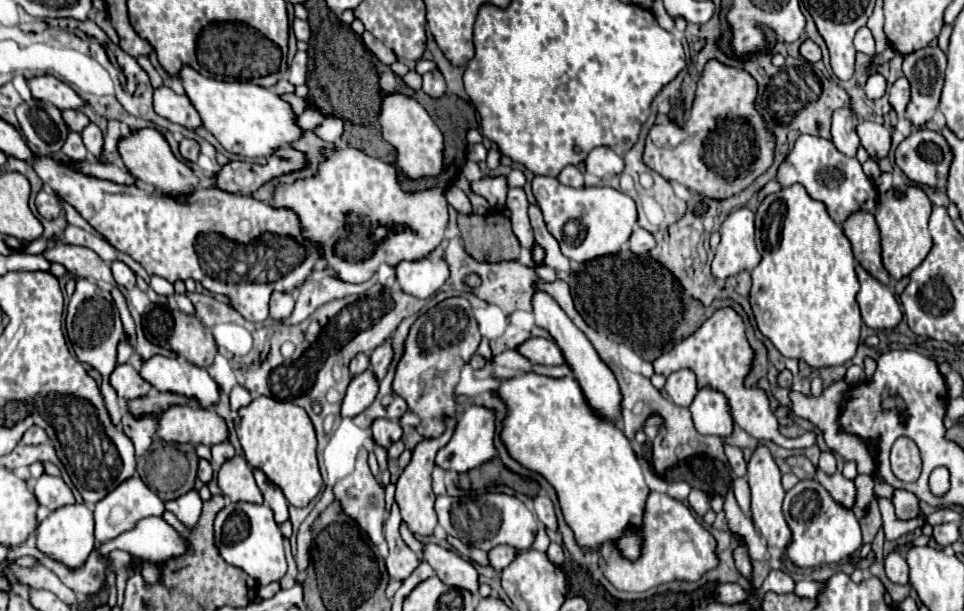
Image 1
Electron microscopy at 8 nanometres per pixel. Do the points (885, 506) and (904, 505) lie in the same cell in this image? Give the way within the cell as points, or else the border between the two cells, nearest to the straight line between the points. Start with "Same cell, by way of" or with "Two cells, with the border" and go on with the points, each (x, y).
Two cells, with the border (890, 499), (890, 502), (894, 505), (894, 510), (896, 510), (896, 518), (898, 520), (914, 520), (914, 518), (922, 516), (923, 513)

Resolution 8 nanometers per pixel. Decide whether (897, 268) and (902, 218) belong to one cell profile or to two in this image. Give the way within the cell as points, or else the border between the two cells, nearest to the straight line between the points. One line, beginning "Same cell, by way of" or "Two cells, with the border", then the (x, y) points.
Same cell, by way of (893, 266), (908, 244)

